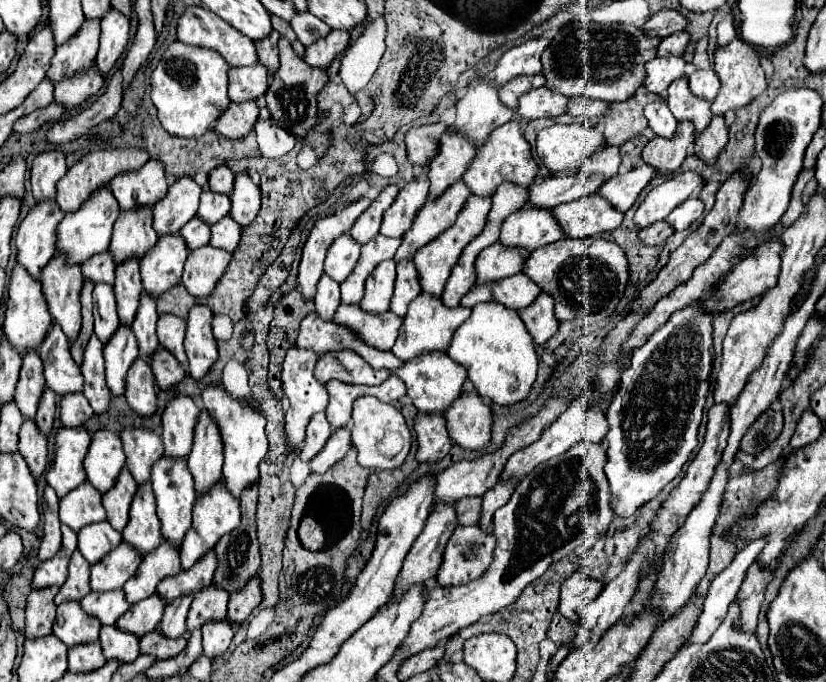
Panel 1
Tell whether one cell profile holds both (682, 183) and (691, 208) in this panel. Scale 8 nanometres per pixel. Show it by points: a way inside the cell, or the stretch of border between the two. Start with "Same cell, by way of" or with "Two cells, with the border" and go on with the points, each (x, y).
Two cells, with the border (666, 220), (666, 217), (678, 205), (691, 198)

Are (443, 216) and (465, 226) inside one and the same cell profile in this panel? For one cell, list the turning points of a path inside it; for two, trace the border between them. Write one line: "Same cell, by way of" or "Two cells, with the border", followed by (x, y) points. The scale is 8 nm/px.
Two cells, with the border (421, 249), (435, 241), (436, 237), (442, 235), (446, 229), (456, 224), (460, 211), (464, 209), (464, 205), (467, 205), (468, 199), (472, 196)

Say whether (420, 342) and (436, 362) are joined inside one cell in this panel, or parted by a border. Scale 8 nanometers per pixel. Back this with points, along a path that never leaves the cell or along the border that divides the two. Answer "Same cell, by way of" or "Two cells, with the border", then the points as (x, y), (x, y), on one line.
Two cells, with the border (403, 362), (416, 360), (416, 357), (427, 356), (428, 353), (447, 353)

